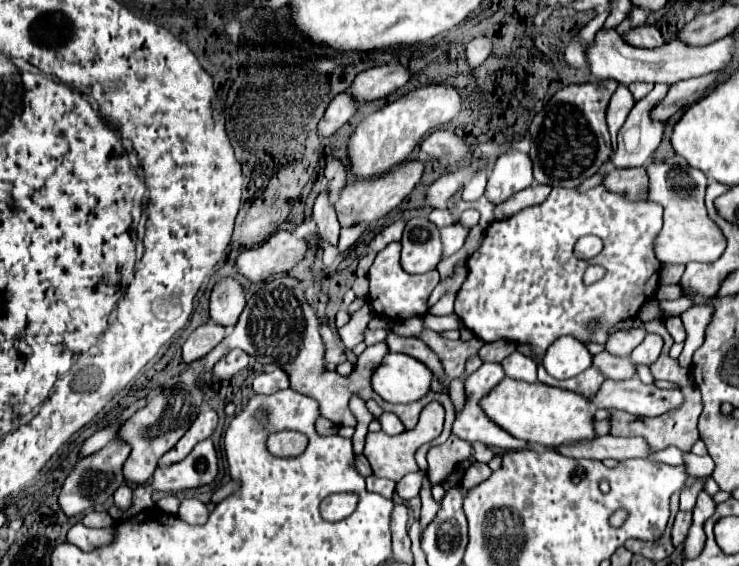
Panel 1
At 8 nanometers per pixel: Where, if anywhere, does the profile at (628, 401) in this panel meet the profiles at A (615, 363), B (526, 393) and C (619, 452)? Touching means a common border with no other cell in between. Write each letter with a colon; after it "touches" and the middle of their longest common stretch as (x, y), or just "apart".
A: touches (620, 380)
B: touches (592, 404)
C: apart

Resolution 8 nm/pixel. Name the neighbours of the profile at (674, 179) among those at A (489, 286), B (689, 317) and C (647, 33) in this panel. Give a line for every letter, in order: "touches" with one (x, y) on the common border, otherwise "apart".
A: touches (659, 230)
B: apart
C: apart

